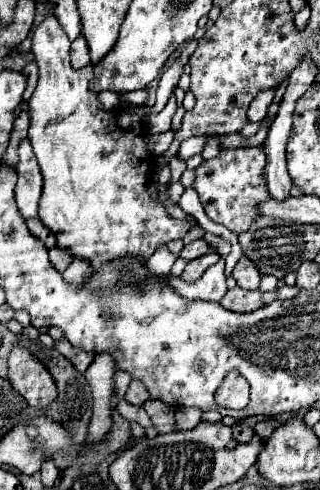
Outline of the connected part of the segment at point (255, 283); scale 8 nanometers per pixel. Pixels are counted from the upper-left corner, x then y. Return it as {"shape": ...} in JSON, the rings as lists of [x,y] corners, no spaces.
{"shape":[[[241,257],[239,263],[233,269],[233,277],[237,279],[237,285],[243,289],[259,289],[261,273],[249,263],[249,259]]]}

